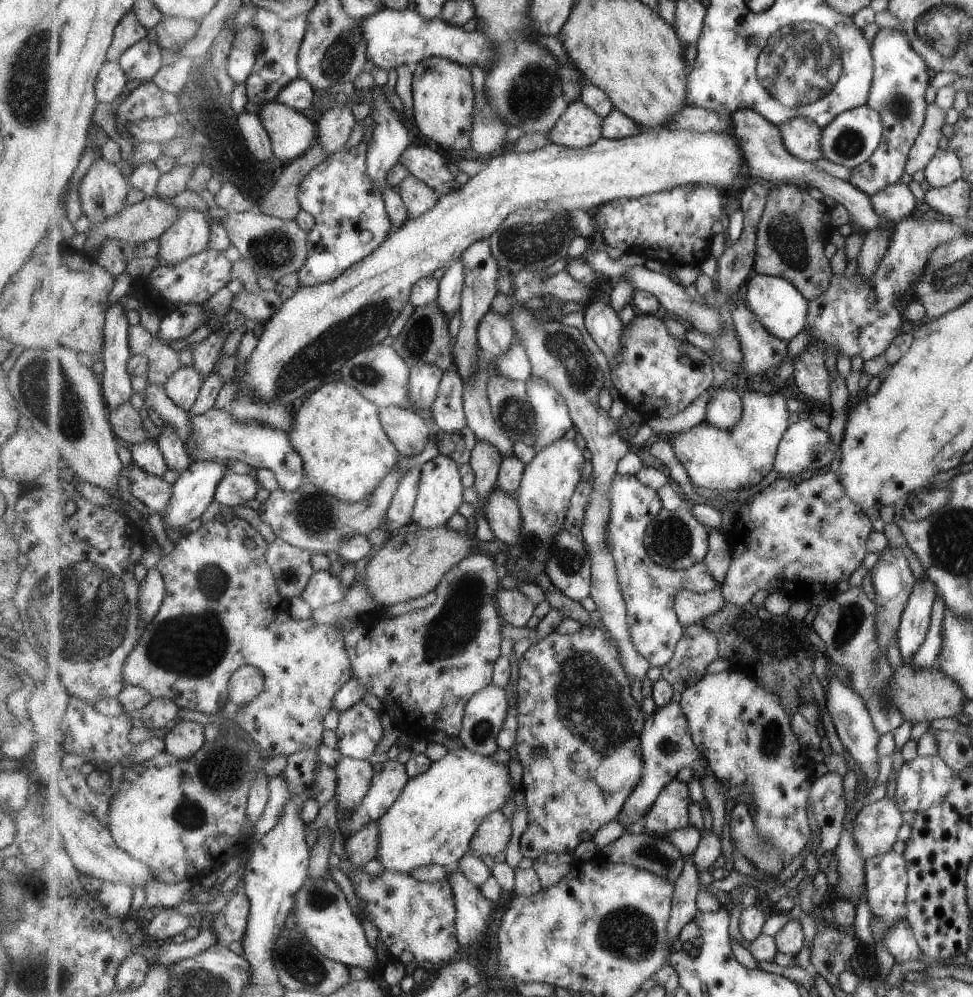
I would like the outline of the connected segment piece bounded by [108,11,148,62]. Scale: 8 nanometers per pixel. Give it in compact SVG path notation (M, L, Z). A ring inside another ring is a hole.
M130 11L125 18L121 18L120 26L117 26L112 46L108 51L108 61L118 62L119 58L128 50L147 36L147 28L139 22L137 14Z

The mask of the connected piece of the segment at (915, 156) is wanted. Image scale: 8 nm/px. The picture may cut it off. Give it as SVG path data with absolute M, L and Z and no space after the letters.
M934 103L929 104L927 120L924 129L916 138L915 145L909 150L909 161L905 164L905 174L913 176L917 170L923 171L929 158L937 152L940 145L944 145L944 138L941 134L941 126L945 124L945 110L941 110Z

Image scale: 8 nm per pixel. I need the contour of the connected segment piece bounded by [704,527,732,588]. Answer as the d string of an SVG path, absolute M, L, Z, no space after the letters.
M708 528L710 532L710 550L704 562L709 564L711 574L715 574L717 585L723 587L725 576L731 566L732 549L728 542L727 535L719 532L718 528Z

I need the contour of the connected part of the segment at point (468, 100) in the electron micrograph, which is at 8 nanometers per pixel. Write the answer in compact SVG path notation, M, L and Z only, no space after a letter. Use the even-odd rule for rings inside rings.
M432 57L419 62L414 74L413 119L421 134L448 149L470 148L475 112L475 90L470 68L447 58Z

